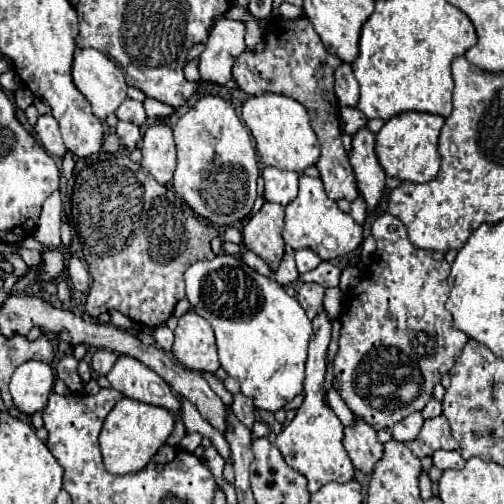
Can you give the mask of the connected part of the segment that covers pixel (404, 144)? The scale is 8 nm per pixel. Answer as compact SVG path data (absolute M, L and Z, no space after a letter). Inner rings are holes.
M401 113L385 121L381 131L377 133L377 143L375 143L375 153L389 177L397 177L401 181L411 181L411 183L427 183L433 181L441 159L437 151L437 139L439 131L443 127L445 119L433 113Z

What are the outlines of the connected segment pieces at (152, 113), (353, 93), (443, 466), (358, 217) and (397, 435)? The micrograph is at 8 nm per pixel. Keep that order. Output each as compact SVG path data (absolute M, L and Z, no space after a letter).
M145 99L143 105L145 105L149 117L167 117L167 115L173 115L173 111L175 111L173 107L167 107L165 103L159 103L155 99Z
M341 63L335 69L335 95L343 107L355 107L359 101L359 83L347 63Z
M435 451L433 453L433 463L437 469L447 471L447 469L463 469L465 459L461 457L459 451Z
M359 195L355 201L353 201L353 205L351 205L351 217L355 219L355 223L359 223L359 225L363 225L365 223L365 219L367 219L367 207L365 207L365 199Z
M411 413L403 421L395 423L395 427L393 427L393 439L401 441L401 443L413 441L417 437L421 425L423 425L423 415L421 413Z

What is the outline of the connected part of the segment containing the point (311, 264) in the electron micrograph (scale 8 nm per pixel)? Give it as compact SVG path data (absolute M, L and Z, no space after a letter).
M299 249L295 251L295 261L297 261L299 273L307 273L307 271L313 271L321 263L321 257L313 253L311 249Z

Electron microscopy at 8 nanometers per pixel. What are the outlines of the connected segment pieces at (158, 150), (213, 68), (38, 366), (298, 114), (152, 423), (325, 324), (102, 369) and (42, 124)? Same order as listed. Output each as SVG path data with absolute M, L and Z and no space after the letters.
M165 123L153 125L145 131L143 137L143 169L155 177L157 183L169 185L175 173L175 141L171 127Z
M235 19L219 21L199 57L199 71L203 81L225 85L231 79L235 59L245 51L245 23Z
M27 361L19 365L9 383L15 407L25 415L43 411L47 397L53 391L53 381L53 369L43 361Z
M263 93L257 97L249 97L243 103L241 115L243 115L245 125L251 129L253 137L255 137L259 159L265 165L295 171L301 175L307 167L317 163L317 159L321 155L319 153L321 145L311 129L305 107L299 101L285 97L285 95L277 95L277 93Z
M123 397L105 417L99 435L99 447L107 471L113 475L127 475L141 471L157 453L157 449L167 441L167 437L173 431L173 423L175 423L173 415L167 409Z
M321 311L313 319L313 335L309 341L309 357L307 357L307 377L305 377L305 399L299 407L295 419L277 435L275 445L283 453L287 465L309 481L309 491L315 493L319 487L331 481L347 483L355 475L355 467L343 447L343 425L337 415L323 405L323 379L325 379L325 355L327 345L331 341L331 321L325 311Z
M97 349L97 353L93 355L93 363L91 363L91 367L93 367L93 371L97 373L97 375L107 375L109 371L111 371L111 367L113 367L113 363L117 361L117 353L113 353L113 351L107 351L107 349Z
M41 115L39 121L35 123L35 133L41 141L41 145L47 149L47 153L63 157L65 155L65 145L59 133L59 123L55 121L53 115Z

